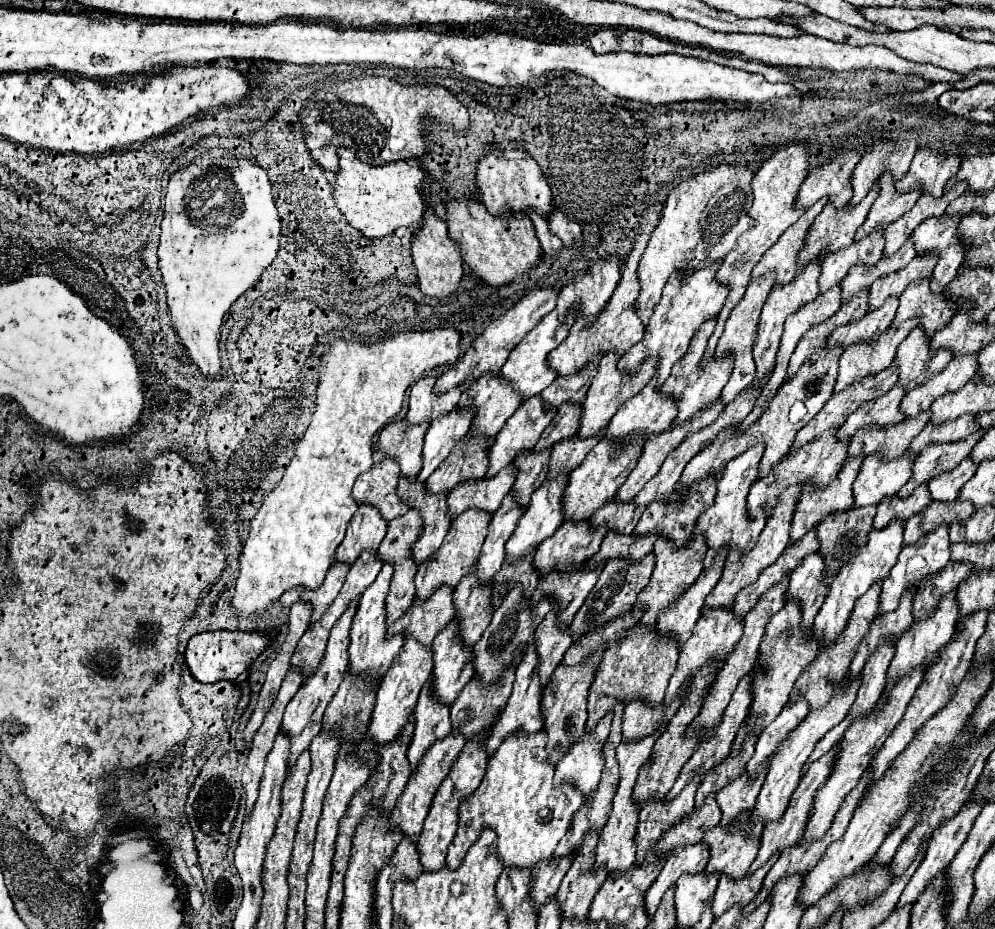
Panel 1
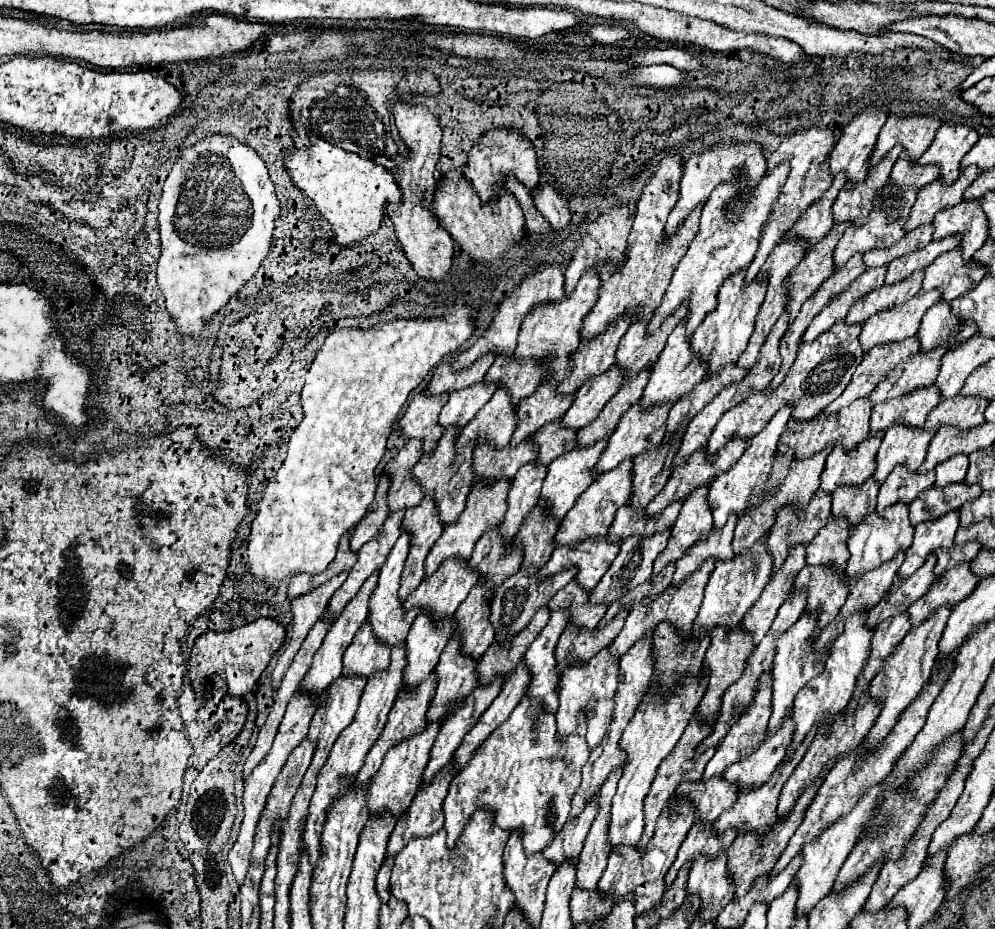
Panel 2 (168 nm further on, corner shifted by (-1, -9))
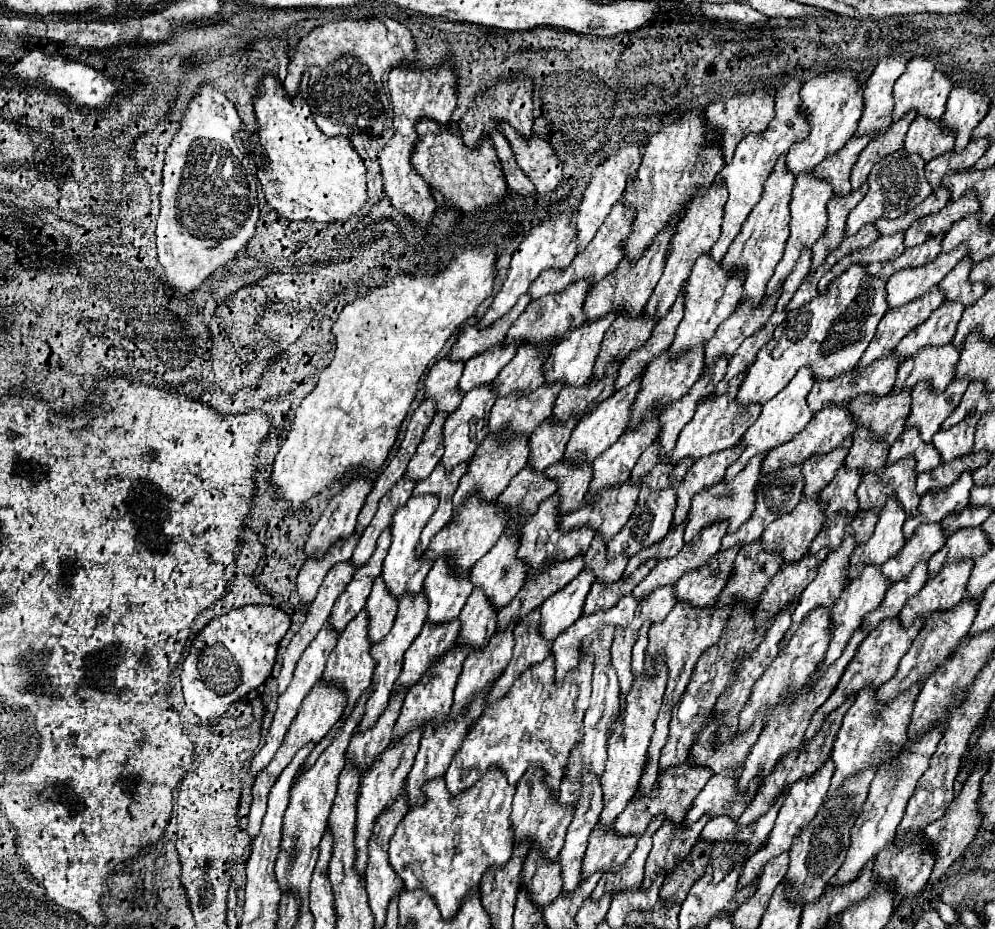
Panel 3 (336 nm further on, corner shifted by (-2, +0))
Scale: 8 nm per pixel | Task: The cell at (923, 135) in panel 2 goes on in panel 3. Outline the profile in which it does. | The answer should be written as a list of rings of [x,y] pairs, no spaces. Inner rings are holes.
[[[927,57],[911,59],[907,63],[907,71],[897,79],[895,89],[893,89],[893,97],[895,97],[893,123],[899,121],[911,109],[915,109],[917,115],[929,117],[931,121],[939,121],[941,115],[945,113],[945,101],[947,101],[947,95],[951,89],[953,89],[953,85],[947,81],[947,77],[939,69],[935,69],[935,65]]]

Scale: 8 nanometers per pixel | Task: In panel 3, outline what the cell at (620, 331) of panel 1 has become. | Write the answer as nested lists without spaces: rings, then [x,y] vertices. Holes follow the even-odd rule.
[[[687,113],[677,123],[663,127],[651,137],[643,149],[643,161],[637,171],[637,177],[627,185],[623,201],[635,209],[633,225],[629,237],[621,243],[623,255],[635,263],[641,259],[641,253],[649,249],[661,229],[667,229],[679,213],[683,217],[689,209],[689,201],[697,195],[699,189],[707,189],[715,181],[715,175],[723,169],[721,149],[705,141],[705,121],[703,113]]]

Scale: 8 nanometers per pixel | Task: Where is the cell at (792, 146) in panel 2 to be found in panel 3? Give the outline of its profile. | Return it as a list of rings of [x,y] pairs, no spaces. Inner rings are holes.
[[[847,71],[829,73],[825,77],[815,77],[801,87],[801,109],[805,109],[805,119],[809,121],[809,135],[793,145],[785,157],[789,173],[795,177],[801,173],[811,173],[829,155],[835,155],[857,131],[857,121],[863,111],[863,97],[859,93],[859,81]]]

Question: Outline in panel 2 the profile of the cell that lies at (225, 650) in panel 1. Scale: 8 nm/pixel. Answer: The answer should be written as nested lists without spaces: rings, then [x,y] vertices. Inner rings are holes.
[[[258,618],[234,630],[224,632],[208,632],[202,634],[190,654],[188,662],[188,678],[192,690],[200,690],[200,694],[208,694],[208,690],[224,692],[228,696],[244,696],[248,694],[260,674],[266,670],[272,654],[284,642],[284,626],[272,618]]]

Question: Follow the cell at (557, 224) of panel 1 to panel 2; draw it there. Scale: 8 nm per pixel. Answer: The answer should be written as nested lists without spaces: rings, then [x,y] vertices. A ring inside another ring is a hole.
[[[538,184],[538,188],[532,190],[532,198],[540,214],[550,222],[554,230],[562,230],[570,224],[570,210],[552,186]]]

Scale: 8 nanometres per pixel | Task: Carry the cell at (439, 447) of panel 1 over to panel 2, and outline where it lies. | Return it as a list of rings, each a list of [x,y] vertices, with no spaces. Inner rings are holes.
[[[482,380],[472,386],[454,390],[440,412],[440,424],[446,428],[448,426],[464,428],[478,414],[478,410],[492,398],[496,388],[498,388],[496,384],[486,384]]]

